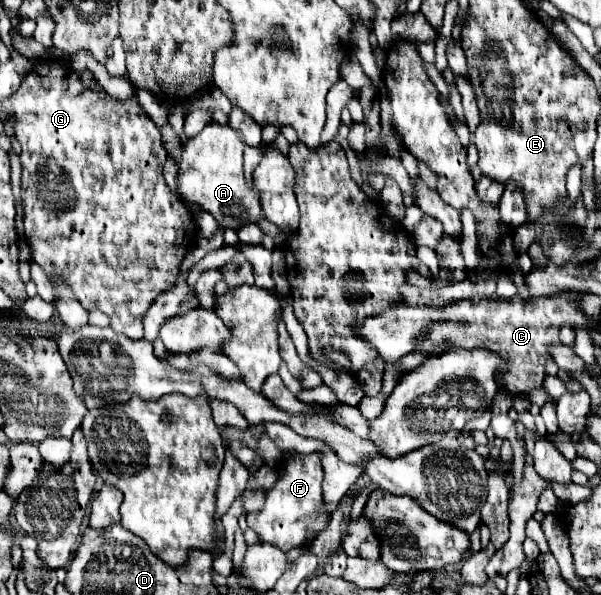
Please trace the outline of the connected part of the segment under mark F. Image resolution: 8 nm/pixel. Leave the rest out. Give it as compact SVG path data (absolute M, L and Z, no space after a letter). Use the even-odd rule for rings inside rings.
M317 452L283 454L279 468L277 468L277 482L271 490L267 490L263 510L247 512L249 528L259 534L261 542L269 542L269 544L281 548L283 552L303 546L305 542L315 538L319 532L323 532L331 522L329 514L325 512L321 482L323 482L321 454L317 454Z

